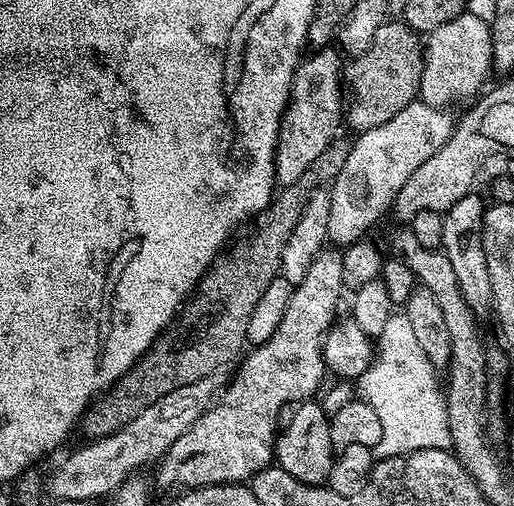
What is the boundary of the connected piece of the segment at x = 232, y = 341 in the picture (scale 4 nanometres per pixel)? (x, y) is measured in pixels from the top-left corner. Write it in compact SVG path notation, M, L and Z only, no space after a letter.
M344 133L333 137L326 150L311 163L311 166L307 167L307 170L303 171L303 175L295 179L294 183L282 186L268 207L257 213L257 216L252 218L252 221L228 244L228 247L217 255L209 265L208 271L201 277L200 283L182 304L173 322L153 340L152 347L129 368L129 372L124 373L110 389L106 389L86 409L79 422L79 429L86 433L86 438L106 437L119 431L124 425L131 423L131 419L135 419L139 411L163 399L163 395L168 395L170 391L175 391L179 387L187 387L187 383L199 383L199 379L207 379L220 374L219 371L224 365L231 364L232 366L242 356L247 345L245 336L247 323L251 319L251 311L255 311L255 303L259 303L264 291L267 291L268 284L273 278L280 276L283 250L291 237L291 232L295 229L295 224L302 215L303 207L310 201L310 195L315 190L332 184L339 172L343 171L353 142L354 140L350 136L349 138L345 136Z

